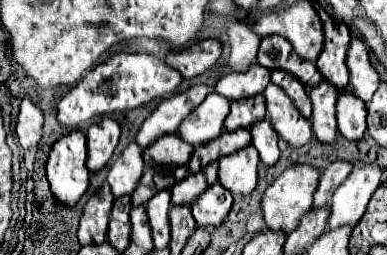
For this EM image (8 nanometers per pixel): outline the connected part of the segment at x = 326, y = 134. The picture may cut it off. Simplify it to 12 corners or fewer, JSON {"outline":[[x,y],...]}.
{"outline":[[323,80],[309,88],[311,124],[321,142],[337,136],[337,88]]}

